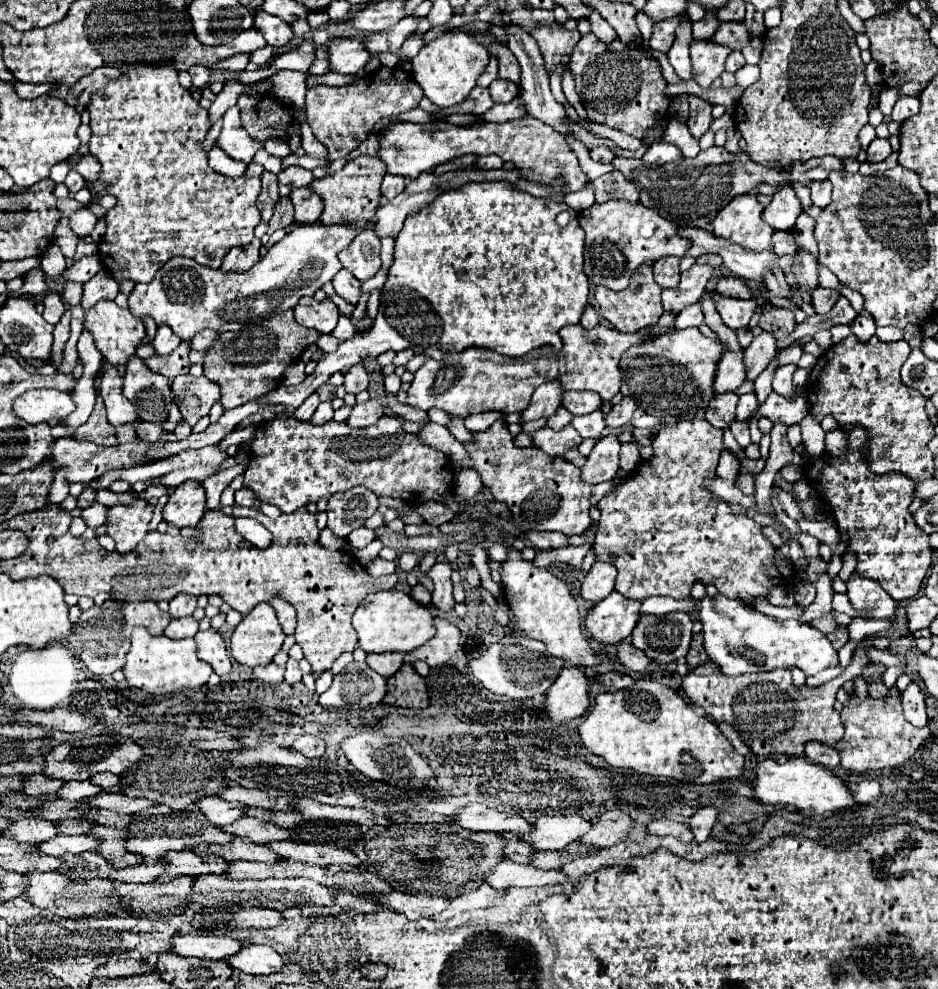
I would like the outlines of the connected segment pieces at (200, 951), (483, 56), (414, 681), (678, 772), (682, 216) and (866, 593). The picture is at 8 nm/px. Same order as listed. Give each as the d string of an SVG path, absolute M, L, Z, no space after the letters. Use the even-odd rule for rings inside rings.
M187 934L173 938L173 948L181 956L197 956L209 960L227 960L243 948L243 942L231 936Z
M445 32L443 36L423 46L419 54L411 60L411 66L413 66L413 78L423 88L425 96L439 108L449 108L467 98L487 62L489 62L489 52L475 38L471 38L465 32Z
M403 664L397 674L387 678L387 694L383 702L403 708L425 708L429 704L425 680L411 664Z
M641 678L627 690L603 692L579 726L583 744L591 754L599 754L613 768L633 768L639 774L665 776L693 784L711 784L723 778L739 778L743 756L719 732L715 722L699 716L669 686Z
M711 146L709 150L701 150L695 158L687 158L683 164L663 164L651 166L645 164L641 158L623 158L615 156L613 162L615 170L619 170L641 194L641 204L659 212L663 218L675 222L677 226L695 226L707 228L715 214L731 202L735 194L747 194L755 190L759 184L771 186L807 186L811 180L825 180L831 170L841 170L841 160L827 155L821 158L811 158L809 162L793 162L789 168L781 166L763 166L755 162L749 152L731 154L725 148Z
M851 576L847 580L847 596L851 606L863 616L873 620L885 620L895 614L897 602L881 588L877 580Z

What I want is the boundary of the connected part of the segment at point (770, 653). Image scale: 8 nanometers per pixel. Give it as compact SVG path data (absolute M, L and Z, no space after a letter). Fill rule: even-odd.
M717 594L717 598L705 596L703 600L673 600L663 596L651 596L645 598L641 604L643 614L689 614L693 608L697 610L697 620L703 624L705 650L709 658L719 664L719 668L729 676L739 676L747 672L767 672L791 666L801 668L805 674L819 674L823 668L837 662L837 652L831 642L811 624L803 624L799 620L777 620L775 616L761 614L759 610L747 606L737 598L731 600L723 594Z

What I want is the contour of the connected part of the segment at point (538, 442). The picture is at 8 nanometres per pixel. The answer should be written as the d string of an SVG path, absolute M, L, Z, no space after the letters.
M565 426L563 430L551 430L551 428L541 428L533 434L529 434L533 440L533 446L543 450L549 456L563 456L569 448L579 448L583 438L573 426Z

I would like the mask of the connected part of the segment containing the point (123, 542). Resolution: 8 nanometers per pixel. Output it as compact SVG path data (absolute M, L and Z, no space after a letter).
M137 498L127 506L111 506L107 518L107 534L115 540L117 552L131 552L143 536L149 532L149 522L153 518L153 506Z

